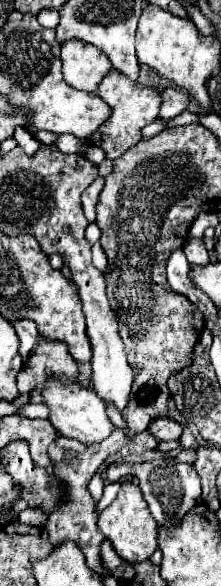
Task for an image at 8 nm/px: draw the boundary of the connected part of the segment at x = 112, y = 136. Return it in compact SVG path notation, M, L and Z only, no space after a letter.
M118 70L108 72L104 82L98 88L98 96L112 108L112 118L104 122L104 126L90 138L90 144L100 146L106 152L106 158L114 160L120 158L128 148L132 148L136 142L142 140L142 128L158 118L162 96L154 86L144 86L138 82L132 82L128 76L120 74Z

